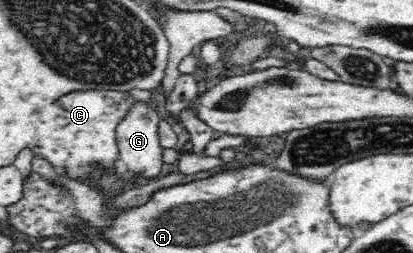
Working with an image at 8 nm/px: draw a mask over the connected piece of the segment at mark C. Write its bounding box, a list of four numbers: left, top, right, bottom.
[28,90,133,179]

